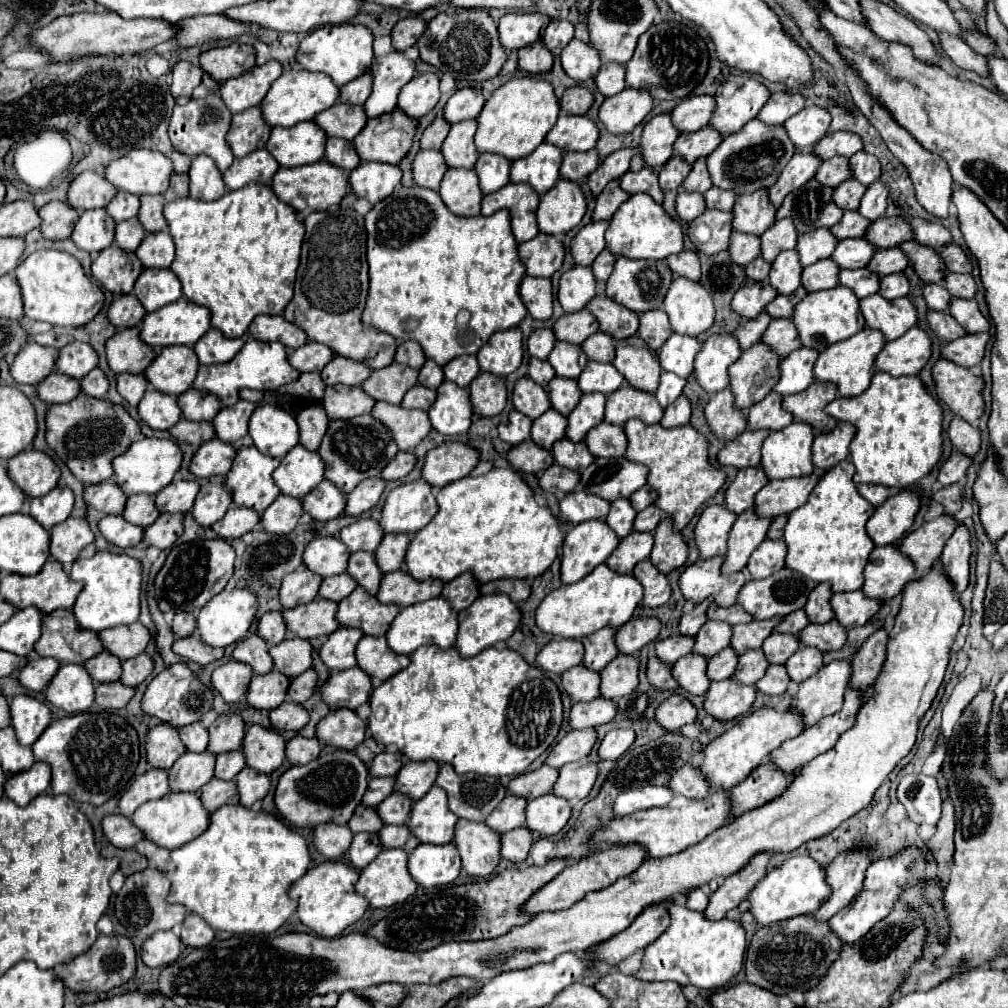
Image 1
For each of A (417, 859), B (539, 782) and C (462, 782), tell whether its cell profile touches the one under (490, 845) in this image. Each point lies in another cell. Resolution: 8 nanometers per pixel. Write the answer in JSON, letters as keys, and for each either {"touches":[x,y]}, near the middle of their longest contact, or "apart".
{"A":{"touches":[458,854]},"B":"apart","C":{"touches":[471,821]}}

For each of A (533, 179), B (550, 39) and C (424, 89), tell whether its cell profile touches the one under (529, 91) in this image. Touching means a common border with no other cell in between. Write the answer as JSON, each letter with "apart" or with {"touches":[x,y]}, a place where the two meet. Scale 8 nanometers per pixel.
{"A":{"touches":[528,154]},"B":"apart","C":"apart"}

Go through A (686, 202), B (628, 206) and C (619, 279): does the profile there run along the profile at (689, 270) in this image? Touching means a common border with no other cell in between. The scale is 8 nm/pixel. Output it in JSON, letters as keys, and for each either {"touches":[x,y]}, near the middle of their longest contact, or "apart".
{"A":"apart","B":{"touches":[674,253]},"C":{"touches":[669,268]}}

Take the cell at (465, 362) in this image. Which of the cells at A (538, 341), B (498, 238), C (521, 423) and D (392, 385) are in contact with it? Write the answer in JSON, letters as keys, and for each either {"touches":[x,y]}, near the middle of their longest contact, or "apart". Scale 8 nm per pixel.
{"A":"apart","B":{"touches":[459,356]},"C":"apart","D":"apart"}

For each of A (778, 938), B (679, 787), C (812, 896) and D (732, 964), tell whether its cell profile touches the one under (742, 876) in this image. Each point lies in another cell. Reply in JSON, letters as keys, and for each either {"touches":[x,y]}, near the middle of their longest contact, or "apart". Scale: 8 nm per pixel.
{"A":"apart","B":"apart","C":{"touches":[755,885]},"D":{"touches":[712,918]}}

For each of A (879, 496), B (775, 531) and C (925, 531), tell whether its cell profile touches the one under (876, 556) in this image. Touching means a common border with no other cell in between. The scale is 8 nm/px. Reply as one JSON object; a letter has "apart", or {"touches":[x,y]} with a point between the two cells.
{"A":"apart","B":"apart","C":{"touches":[907,558]}}

